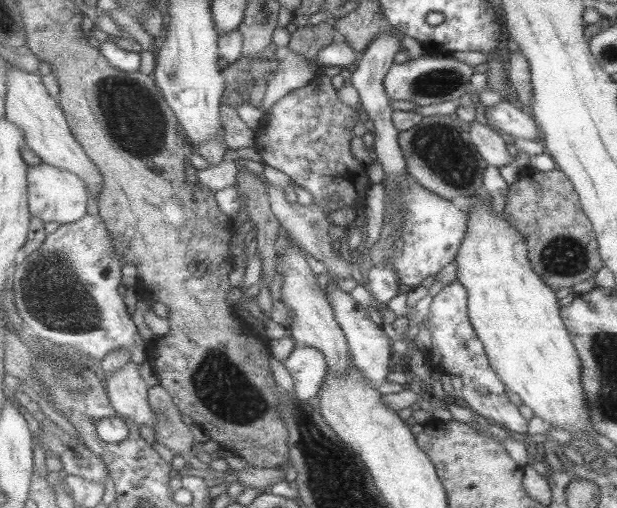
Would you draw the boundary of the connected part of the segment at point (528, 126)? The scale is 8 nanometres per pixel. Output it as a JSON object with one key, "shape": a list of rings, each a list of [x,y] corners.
{"shape":[[[501,99],[492,107],[484,109],[486,126],[502,129],[505,134],[514,139],[526,141],[540,141],[541,132],[534,118],[527,109],[519,106],[514,101]]]}

